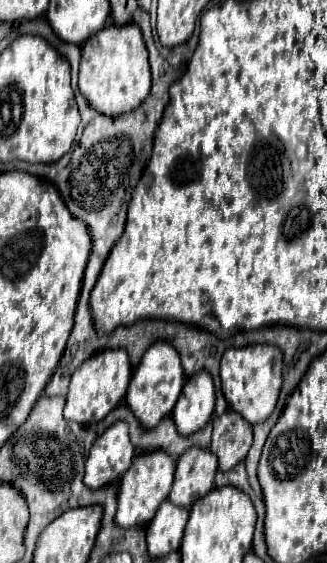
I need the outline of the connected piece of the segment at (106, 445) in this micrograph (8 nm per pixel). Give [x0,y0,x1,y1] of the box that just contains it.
[83,421,133,489]

